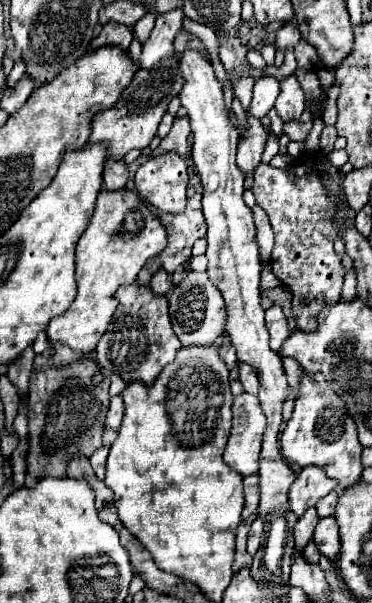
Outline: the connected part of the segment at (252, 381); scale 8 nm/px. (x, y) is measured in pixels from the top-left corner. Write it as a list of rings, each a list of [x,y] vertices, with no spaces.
[[[238,363],[238,379],[244,385],[246,393],[258,393],[258,377],[254,375],[254,369],[246,363]]]

